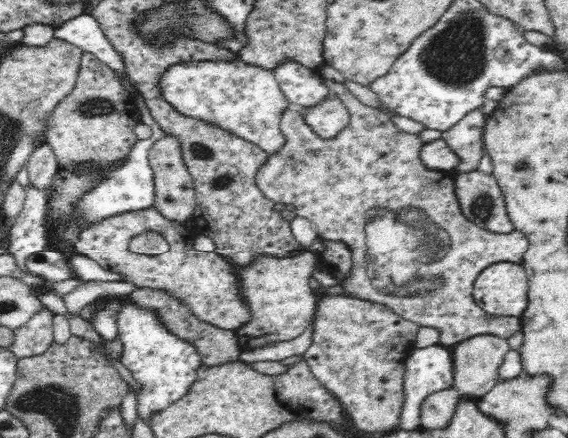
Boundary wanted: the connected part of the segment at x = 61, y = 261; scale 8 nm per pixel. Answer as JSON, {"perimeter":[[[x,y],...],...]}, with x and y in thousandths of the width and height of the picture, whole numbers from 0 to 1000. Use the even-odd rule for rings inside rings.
{"perimeter":[[[86,568],[76,582],[55,582],[44,605],[58,628],[72,628],[79,642],[111,642],[129,632],[121,614],[121,578],[100,568]]]}

